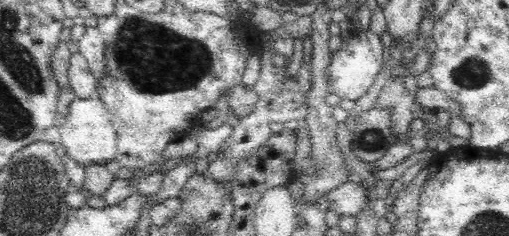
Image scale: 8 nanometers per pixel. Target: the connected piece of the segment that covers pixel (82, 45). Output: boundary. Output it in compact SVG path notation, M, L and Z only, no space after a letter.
M85 26L85 32L78 41L78 48L78 51L87 59L98 86L98 82L106 73L105 39L98 27Z

